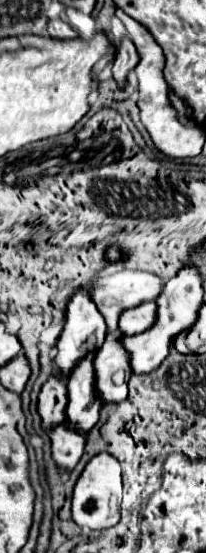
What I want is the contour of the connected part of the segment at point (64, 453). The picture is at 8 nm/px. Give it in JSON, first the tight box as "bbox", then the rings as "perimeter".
{"bbox":[49,421,85,469],"perimeter":[[[67,421],[61,425],[55,425],[49,431],[51,437],[51,449],[53,449],[53,459],[61,469],[73,469],[85,449],[85,435],[77,429],[73,429]]]}

